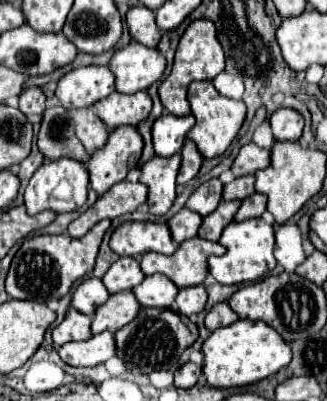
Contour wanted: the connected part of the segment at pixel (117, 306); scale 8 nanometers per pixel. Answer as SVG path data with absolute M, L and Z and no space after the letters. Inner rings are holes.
M119 291L115 295L109 295L109 299L103 305L99 305L93 313L91 333L101 333L101 331L115 333L117 329L135 319L139 307L141 305L135 301L133 291Z

